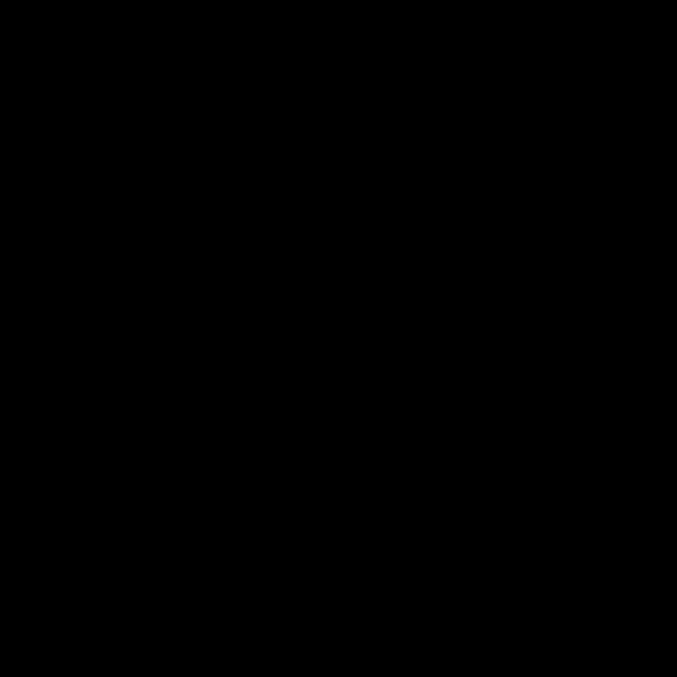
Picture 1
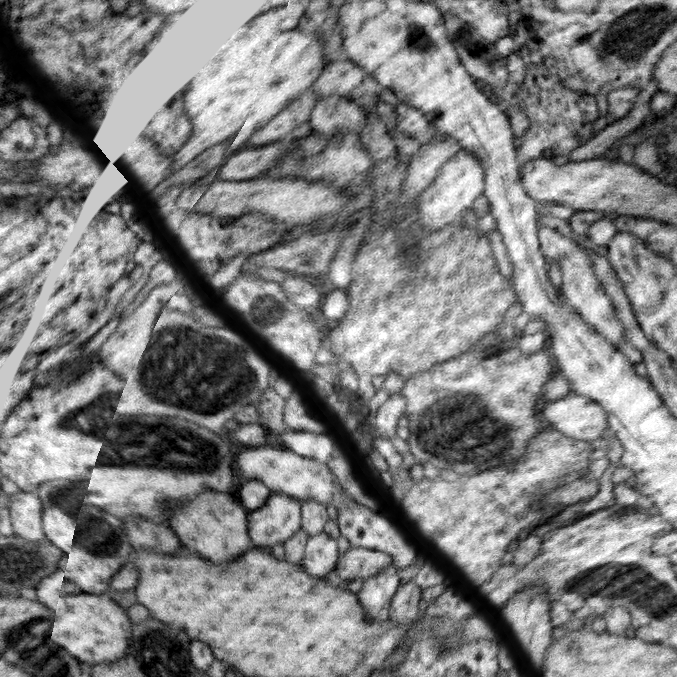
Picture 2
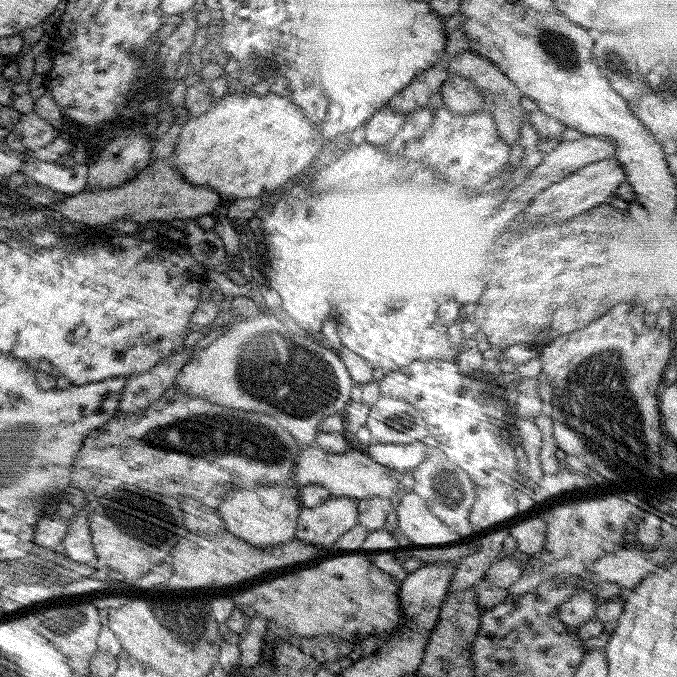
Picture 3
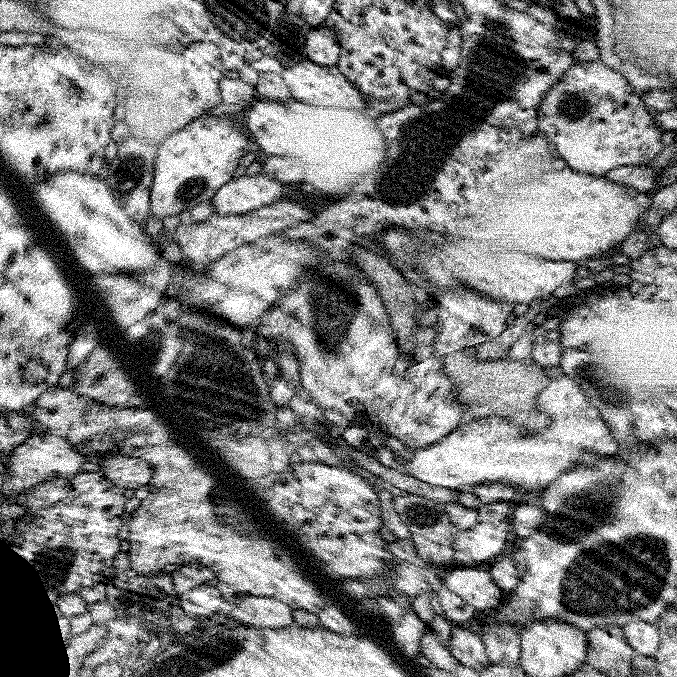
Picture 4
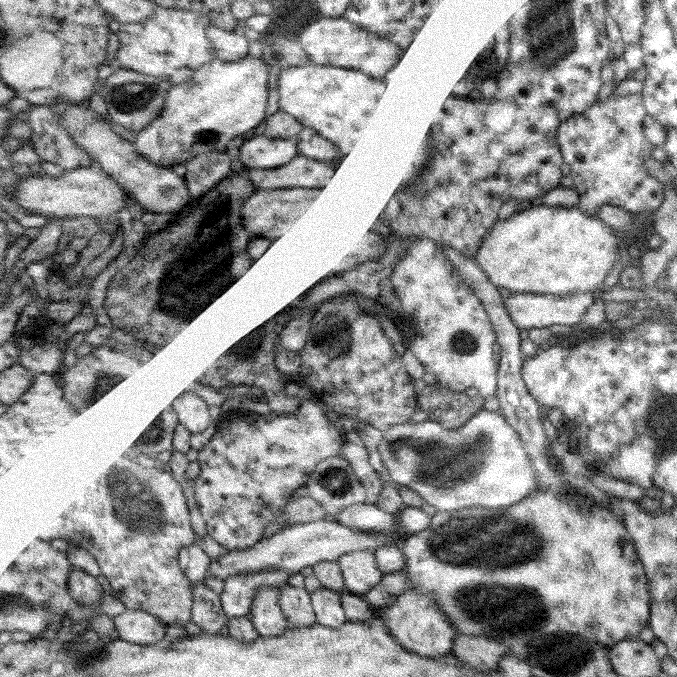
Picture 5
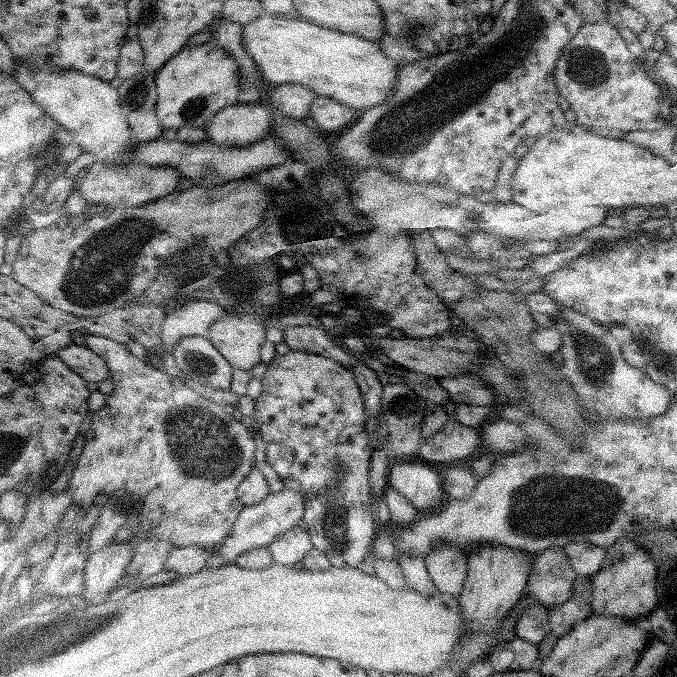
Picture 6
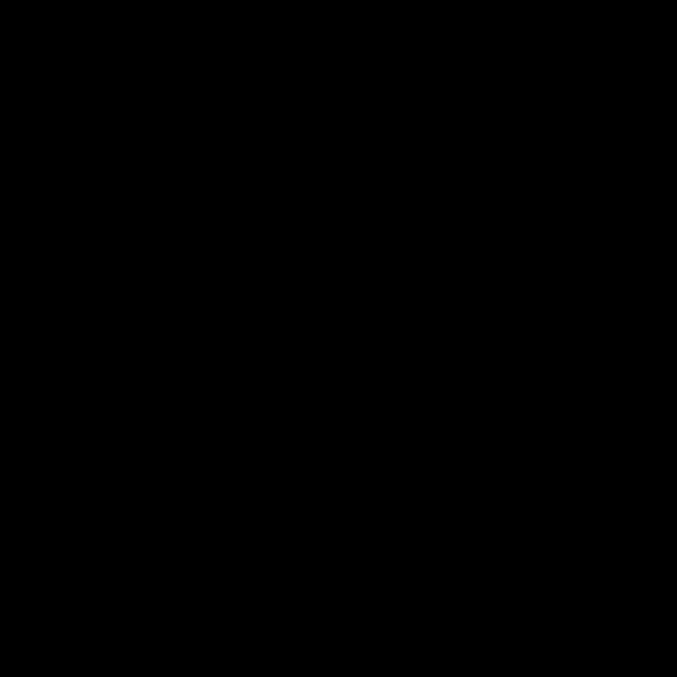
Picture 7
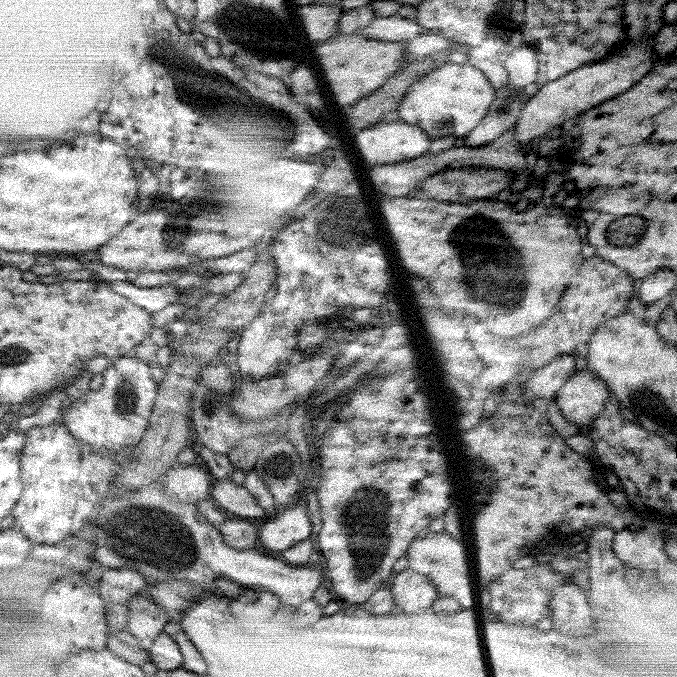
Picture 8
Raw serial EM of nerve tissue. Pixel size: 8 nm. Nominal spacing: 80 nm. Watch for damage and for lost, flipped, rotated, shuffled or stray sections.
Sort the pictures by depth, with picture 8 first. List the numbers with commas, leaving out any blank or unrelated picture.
8, 6, 4, 5, 2, 3

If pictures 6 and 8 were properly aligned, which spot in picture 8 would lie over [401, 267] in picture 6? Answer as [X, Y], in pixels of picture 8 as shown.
[288, 282]

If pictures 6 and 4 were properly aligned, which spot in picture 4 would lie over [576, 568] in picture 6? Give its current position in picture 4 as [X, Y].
[631, 647]

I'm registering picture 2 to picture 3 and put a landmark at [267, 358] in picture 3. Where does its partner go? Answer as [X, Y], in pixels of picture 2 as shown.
[170, 356]

